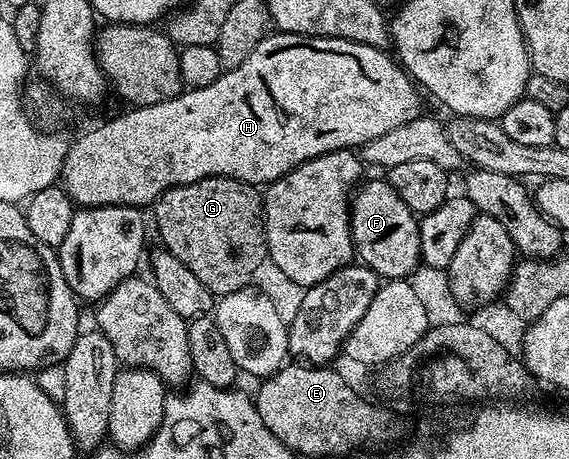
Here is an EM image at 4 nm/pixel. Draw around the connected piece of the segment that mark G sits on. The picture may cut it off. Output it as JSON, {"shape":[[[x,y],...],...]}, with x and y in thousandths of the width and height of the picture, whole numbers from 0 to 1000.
{"shape":[[[390,381],[378,386],[362,386],[341,399],[329,403],[315,403],[293,412],[281,425],[274,442],[267,444],[269,477],[265,468],[265,486],[276,492],[276,512],[283,519],[281,536],[288,545],[301,549],[308,560],[315,560],[315,569],[322,569],[322,577],[329,577],[329,586],[336,586],[336,595],[343,595],[343,603],[350,603],[350,612],[357,612],[357,621],[364,621],[364,630],[378,647],[397,643],[399,638],[413,638],[420,630],[439,623],[445,614],[445,597],[448,582],[455,577],[469,560],[469,540],[466,534],[466,453],[462,449],[462,425],[457,414],[443,399],[429,399],[418,390],[401,390]]]}

